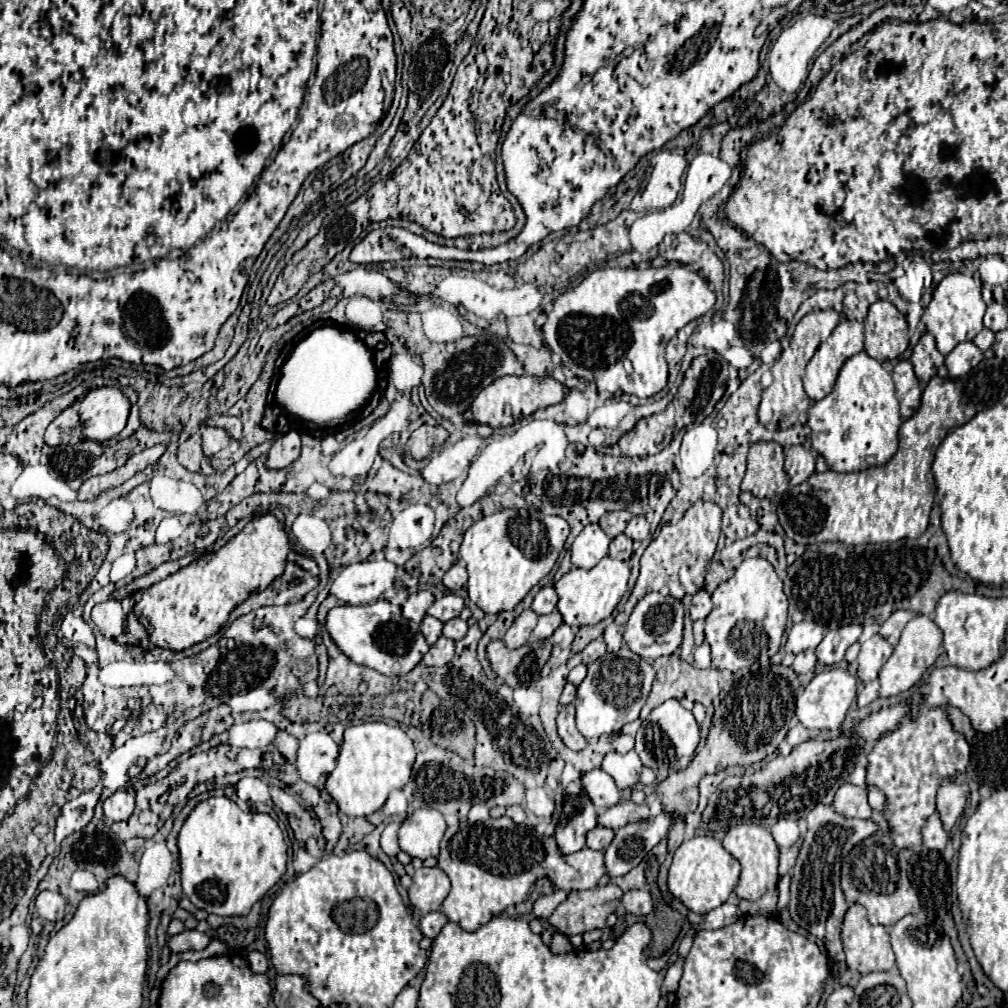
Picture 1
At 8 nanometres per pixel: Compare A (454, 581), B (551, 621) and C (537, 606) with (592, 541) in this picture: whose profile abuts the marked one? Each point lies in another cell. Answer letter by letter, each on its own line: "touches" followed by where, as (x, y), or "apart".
A: apart
B: apart
C: apart

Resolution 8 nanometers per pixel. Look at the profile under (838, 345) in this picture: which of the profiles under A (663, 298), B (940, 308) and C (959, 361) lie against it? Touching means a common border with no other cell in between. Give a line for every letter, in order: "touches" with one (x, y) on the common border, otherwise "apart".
A: apart
B: apart
C: apart

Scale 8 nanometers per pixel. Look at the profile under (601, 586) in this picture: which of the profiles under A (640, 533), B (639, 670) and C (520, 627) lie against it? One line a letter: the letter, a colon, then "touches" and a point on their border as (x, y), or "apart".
A: apart
B: apart
C: apart

